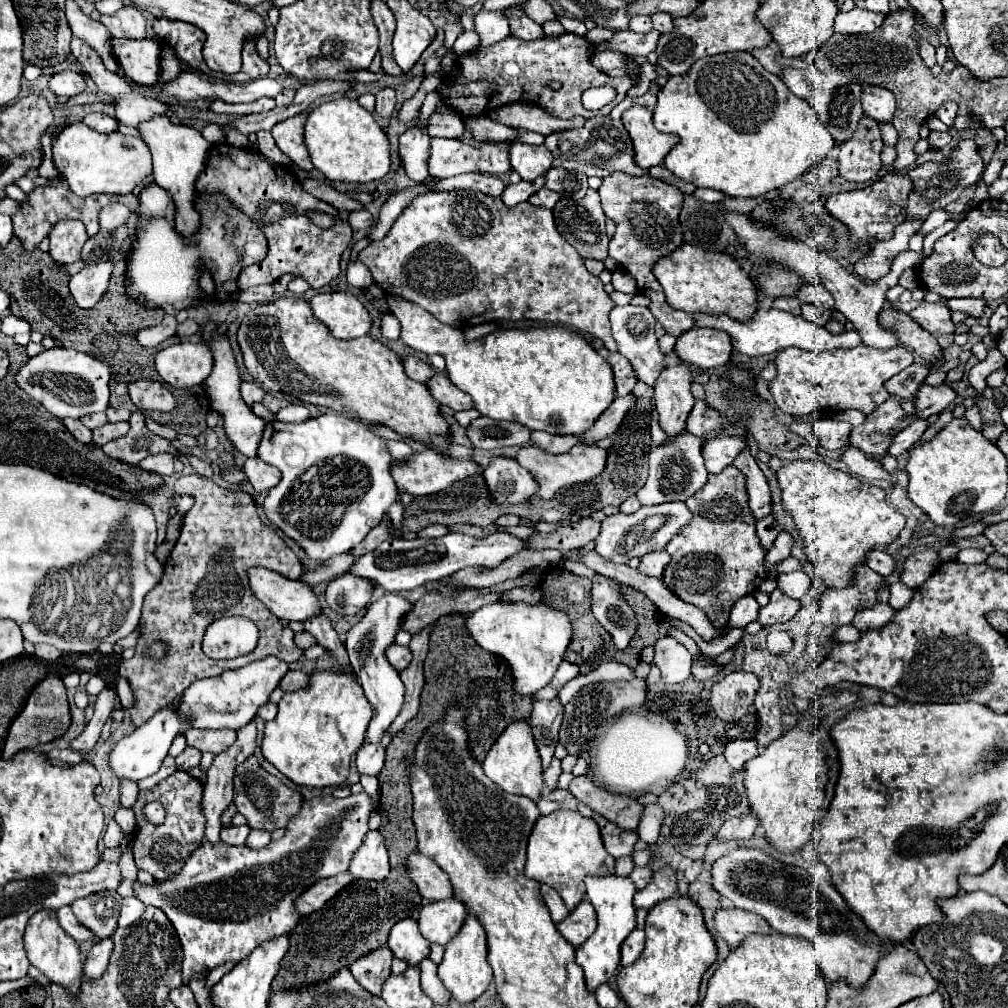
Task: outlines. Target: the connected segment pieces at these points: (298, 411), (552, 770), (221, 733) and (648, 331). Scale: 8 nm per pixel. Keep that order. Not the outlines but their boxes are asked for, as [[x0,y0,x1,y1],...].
[[276,406,310,422],[544,756,562,790],[188,730,236,754],[610,304,664,386]]

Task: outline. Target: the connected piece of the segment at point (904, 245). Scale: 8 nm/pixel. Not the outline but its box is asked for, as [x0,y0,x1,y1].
[854,222,922,280]

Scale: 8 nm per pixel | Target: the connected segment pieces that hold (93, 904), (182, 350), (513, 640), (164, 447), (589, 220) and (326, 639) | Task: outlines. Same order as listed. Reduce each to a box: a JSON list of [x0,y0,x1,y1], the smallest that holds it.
[[72,890,122,938],[156,342,212,388],[466,602,572,696],[102,412,174,464],[554,190,608,260],[304,612,354,674]]

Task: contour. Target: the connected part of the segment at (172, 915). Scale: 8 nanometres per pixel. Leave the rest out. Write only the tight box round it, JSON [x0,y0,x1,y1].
[134,792,372,984]

